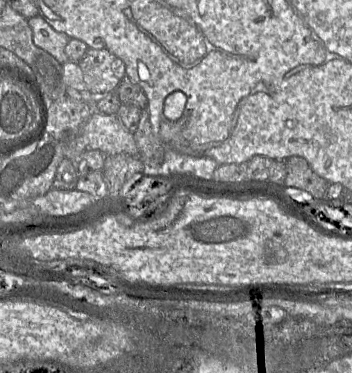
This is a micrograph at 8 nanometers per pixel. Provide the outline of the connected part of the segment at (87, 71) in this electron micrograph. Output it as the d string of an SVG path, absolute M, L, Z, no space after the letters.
M88 48L78 64L87 88L95 98L116 92L126 76L124 62L106 49Z

